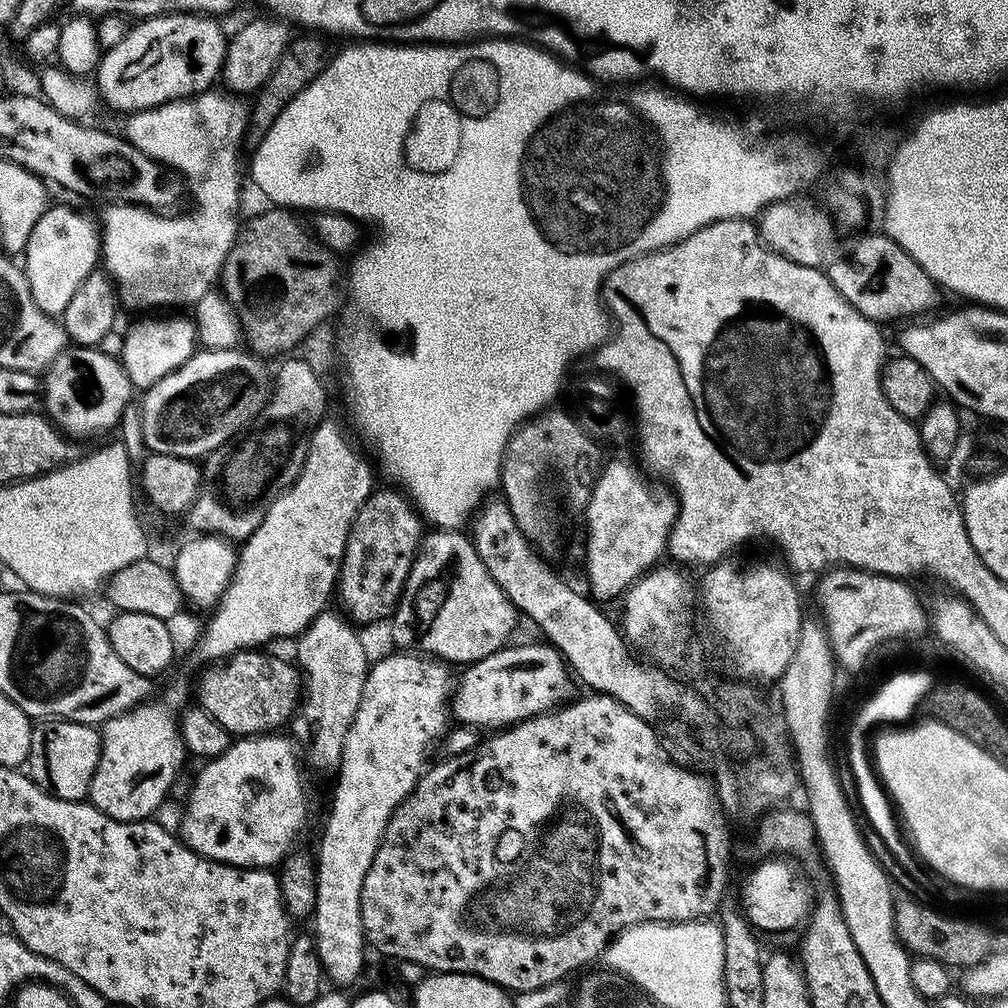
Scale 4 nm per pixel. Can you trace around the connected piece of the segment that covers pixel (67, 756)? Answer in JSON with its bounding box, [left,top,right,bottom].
[26,719,100,801]

